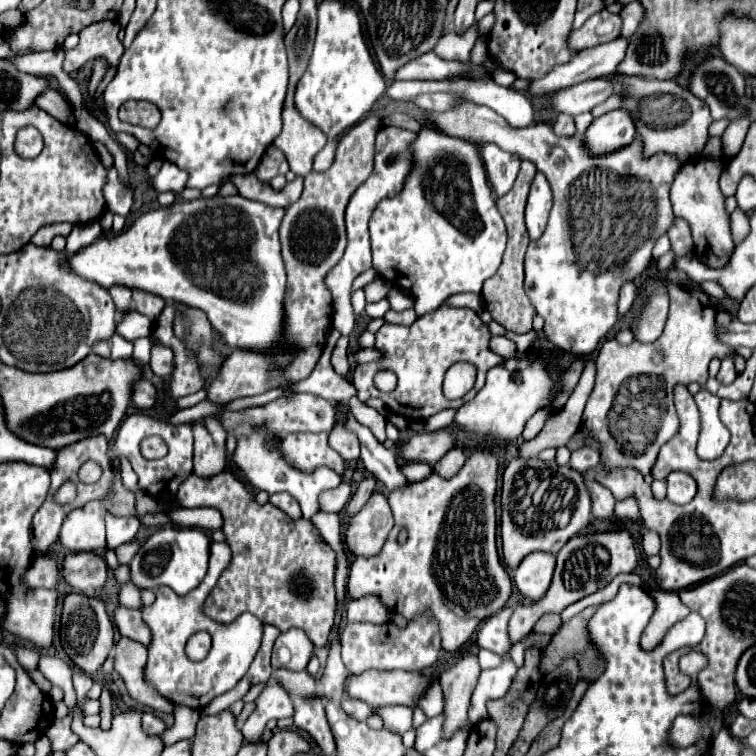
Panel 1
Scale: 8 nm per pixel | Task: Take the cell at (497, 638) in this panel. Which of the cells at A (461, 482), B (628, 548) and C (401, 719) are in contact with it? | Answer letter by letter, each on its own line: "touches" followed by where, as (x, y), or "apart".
A: touches (487, 617)
B: touches (507, 627)
C: apart

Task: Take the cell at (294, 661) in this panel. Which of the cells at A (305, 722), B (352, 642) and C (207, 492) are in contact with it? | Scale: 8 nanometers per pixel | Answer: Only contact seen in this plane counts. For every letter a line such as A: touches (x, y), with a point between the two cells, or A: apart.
A: touches (289, 669)
B: apart
C: touches (304, 631)

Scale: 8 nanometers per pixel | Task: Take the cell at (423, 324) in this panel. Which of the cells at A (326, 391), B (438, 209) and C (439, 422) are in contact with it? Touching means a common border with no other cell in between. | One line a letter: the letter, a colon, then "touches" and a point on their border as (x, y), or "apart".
A: touches (352, 385)
B: touches (431, 311)
C: touches (438, 412)

